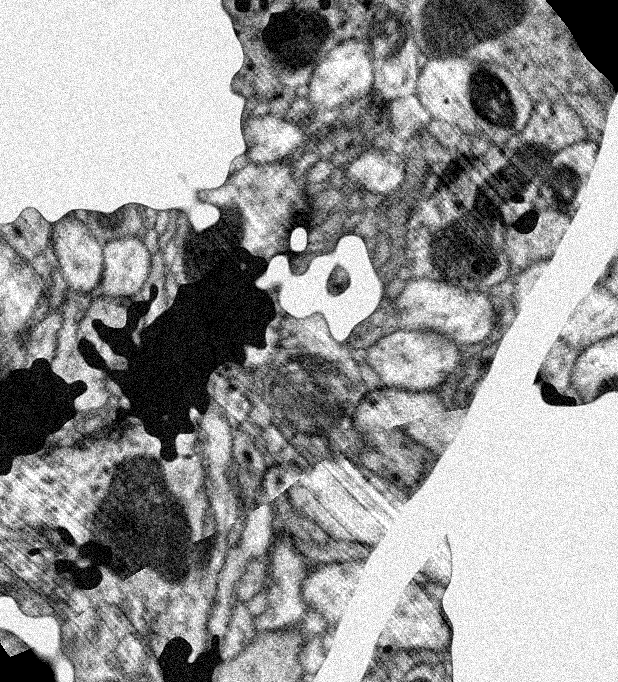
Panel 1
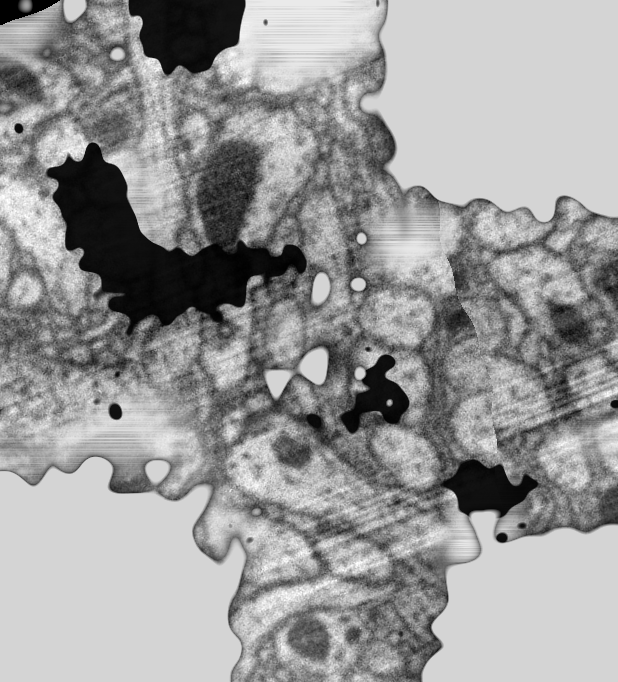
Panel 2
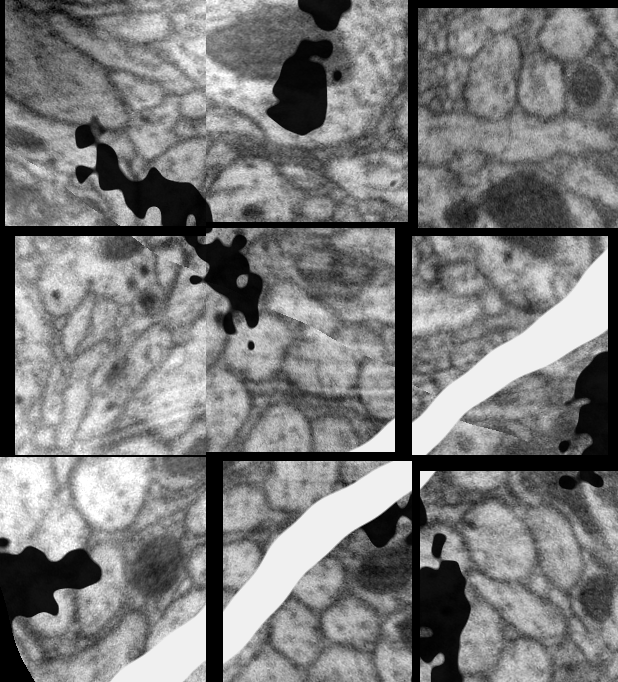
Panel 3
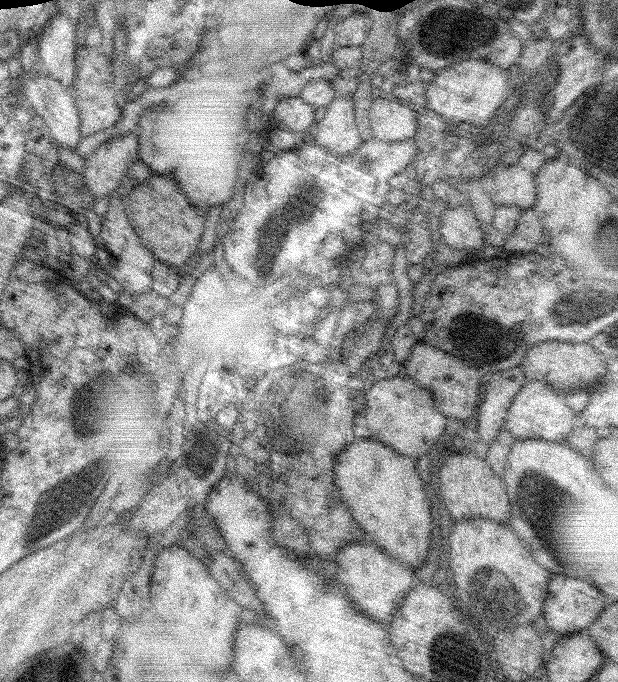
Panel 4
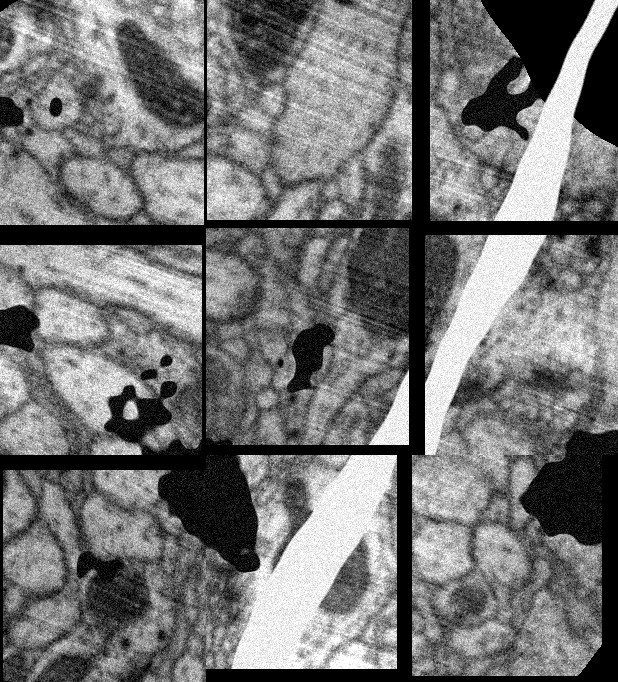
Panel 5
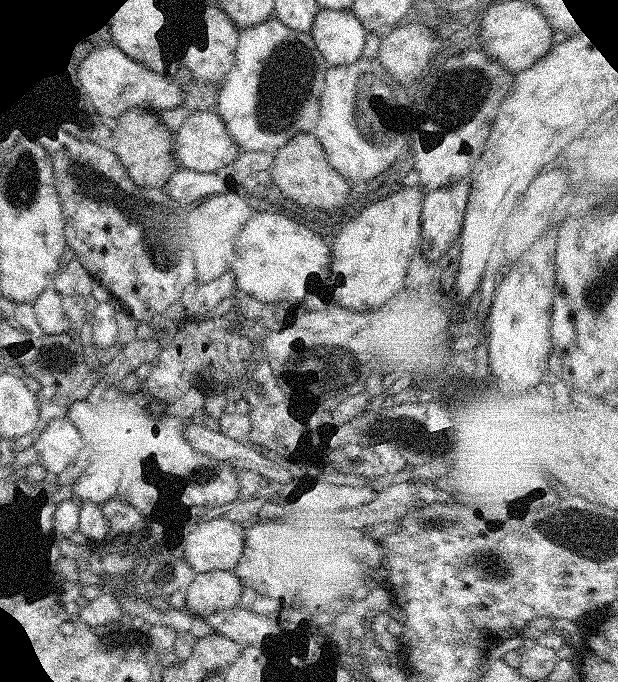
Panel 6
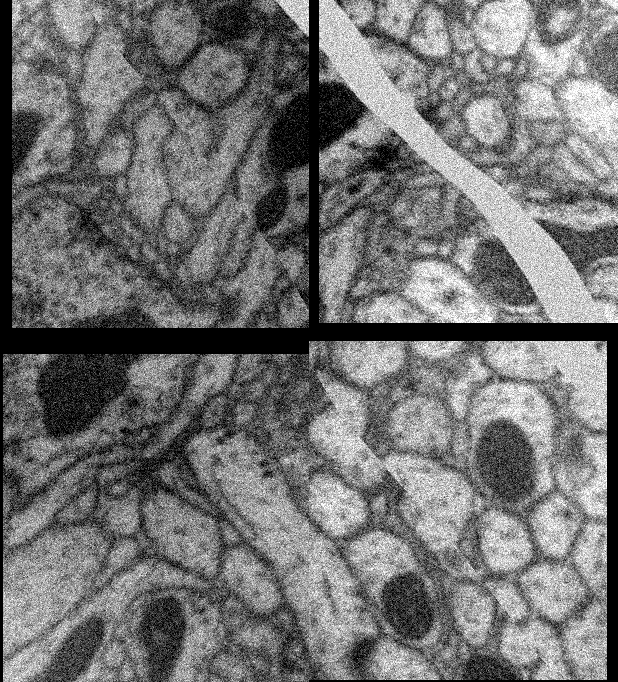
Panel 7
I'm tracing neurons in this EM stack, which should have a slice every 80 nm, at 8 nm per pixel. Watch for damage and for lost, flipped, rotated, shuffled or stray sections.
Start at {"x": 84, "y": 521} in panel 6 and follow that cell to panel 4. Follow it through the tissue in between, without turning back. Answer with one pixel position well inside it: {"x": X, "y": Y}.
{"x": 291, "y": 113}

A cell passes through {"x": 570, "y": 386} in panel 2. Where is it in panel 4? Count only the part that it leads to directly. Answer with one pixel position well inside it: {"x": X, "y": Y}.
{"x": 571, "y": 605}

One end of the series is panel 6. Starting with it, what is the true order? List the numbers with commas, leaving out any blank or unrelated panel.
6, 4, 5, 1, 7, 3, 2

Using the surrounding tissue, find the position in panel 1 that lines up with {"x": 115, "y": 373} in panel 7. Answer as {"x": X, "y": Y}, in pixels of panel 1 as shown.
{"x": 143, "y": 508}

